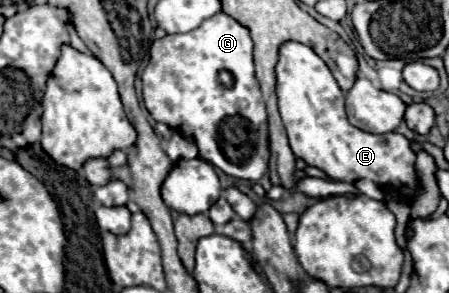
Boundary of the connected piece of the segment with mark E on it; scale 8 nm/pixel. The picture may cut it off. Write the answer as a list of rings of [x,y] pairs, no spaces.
[[[295,41],[281,45],[279,63],[277,63],[277,97],[279,97],[279,113],[289,135],[289,145],[293,153],[301,157],[307,165],[325,171],[335,181],[353,183],[359,177],[367,177],[375,181],[379,187],[391,185],[399,189],[405,203],[411,203],[413,191],[417,189],[417,177],[415,177],[415,153],[411,151],[409,141],[399,133],[373,135],[353,127],[345,115],[345,95],[341,87],[337,85],[333,73],[323,63],[323,59],[307,45],[301,45]]]

